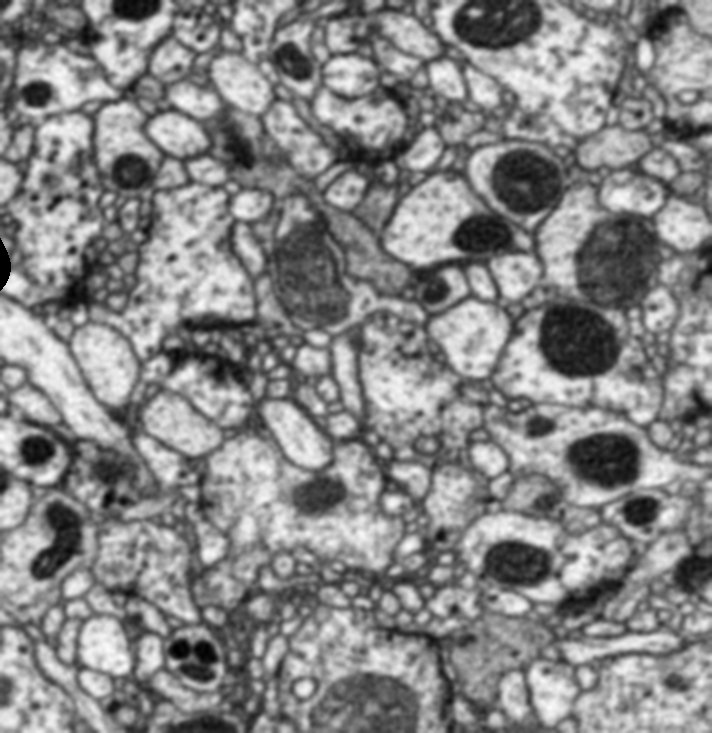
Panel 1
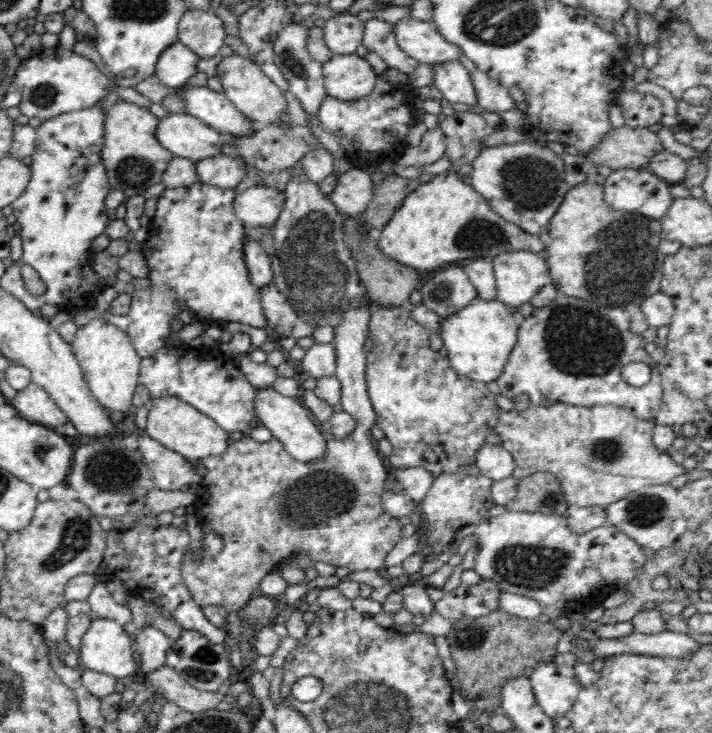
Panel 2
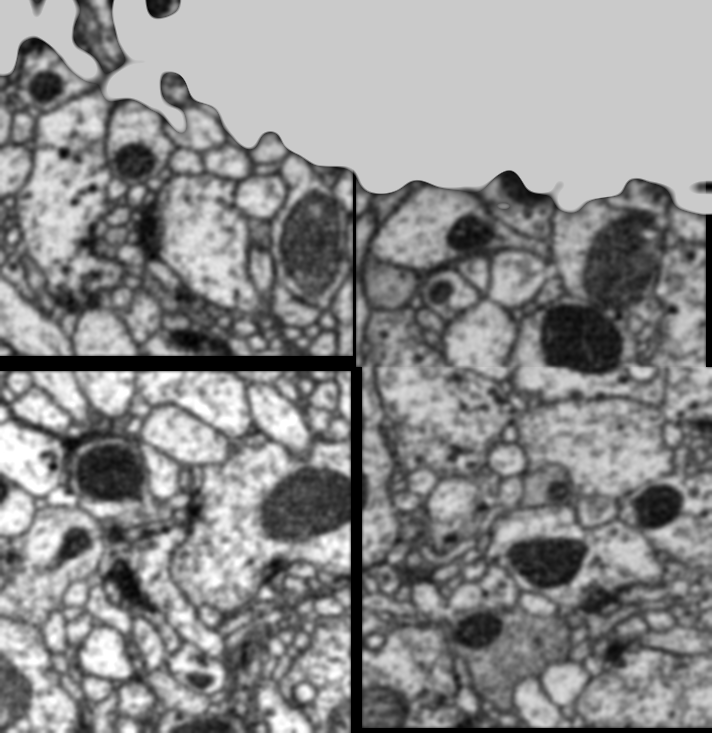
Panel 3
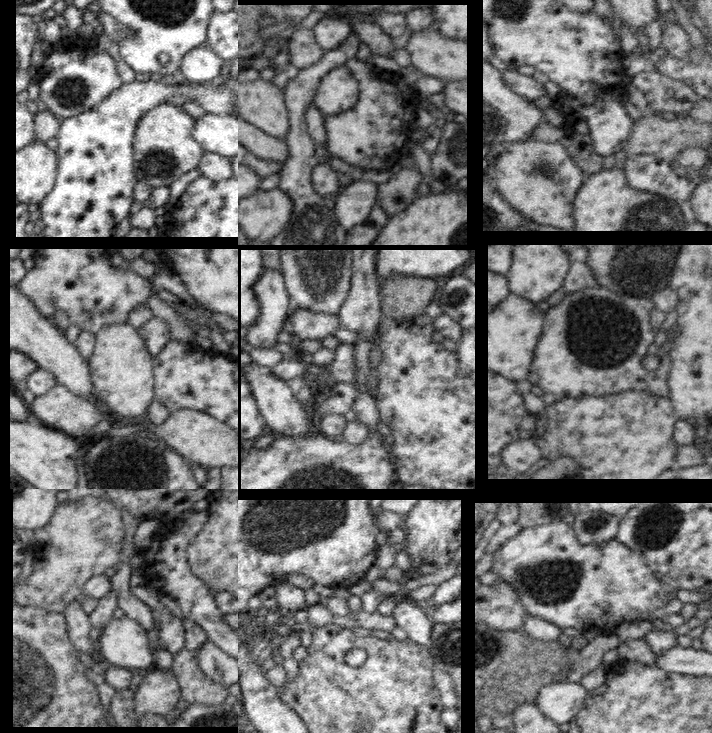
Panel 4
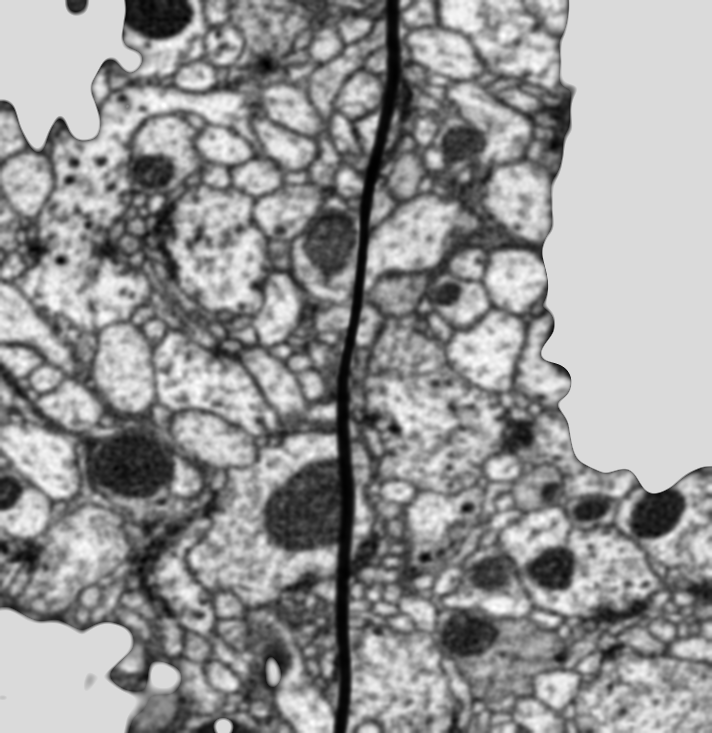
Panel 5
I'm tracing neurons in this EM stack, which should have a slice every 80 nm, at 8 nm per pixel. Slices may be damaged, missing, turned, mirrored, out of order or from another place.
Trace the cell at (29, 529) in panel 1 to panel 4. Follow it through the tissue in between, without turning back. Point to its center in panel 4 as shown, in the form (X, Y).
(84, 538)

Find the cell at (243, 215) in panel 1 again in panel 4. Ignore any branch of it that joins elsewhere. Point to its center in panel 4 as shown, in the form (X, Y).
(263, 216)

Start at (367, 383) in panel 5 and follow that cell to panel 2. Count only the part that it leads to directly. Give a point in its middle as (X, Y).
(436, 420)

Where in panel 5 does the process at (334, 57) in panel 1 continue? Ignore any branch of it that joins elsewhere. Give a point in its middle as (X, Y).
(362, 92)

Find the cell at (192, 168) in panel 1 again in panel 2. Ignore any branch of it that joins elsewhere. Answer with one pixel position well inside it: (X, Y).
(221, 171)

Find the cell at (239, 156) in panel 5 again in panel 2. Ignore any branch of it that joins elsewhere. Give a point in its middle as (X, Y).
(184, 136)

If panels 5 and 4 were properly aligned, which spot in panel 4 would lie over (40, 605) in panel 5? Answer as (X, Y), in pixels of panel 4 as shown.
(50, 598)

